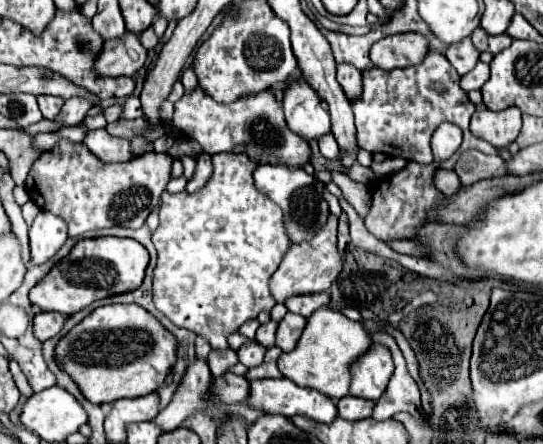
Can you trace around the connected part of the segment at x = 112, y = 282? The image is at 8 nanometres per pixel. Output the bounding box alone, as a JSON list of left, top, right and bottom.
[30,237,150,315]

